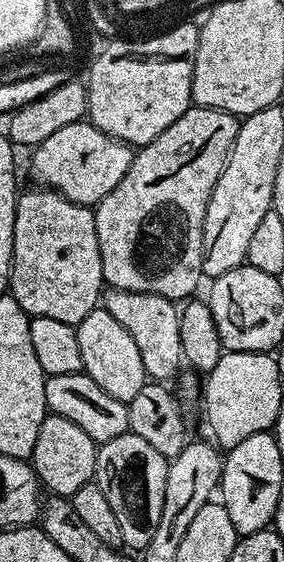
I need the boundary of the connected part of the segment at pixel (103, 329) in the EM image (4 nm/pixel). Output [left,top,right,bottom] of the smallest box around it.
[77,307,148,403]

